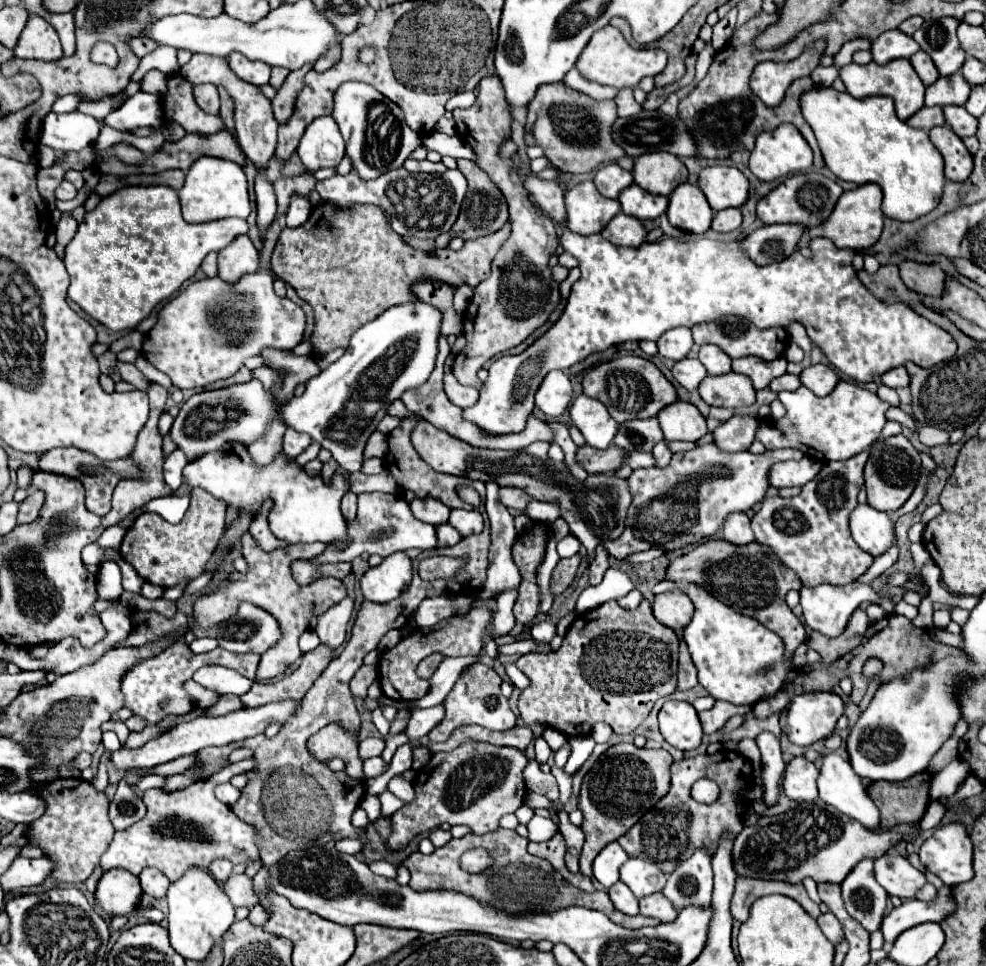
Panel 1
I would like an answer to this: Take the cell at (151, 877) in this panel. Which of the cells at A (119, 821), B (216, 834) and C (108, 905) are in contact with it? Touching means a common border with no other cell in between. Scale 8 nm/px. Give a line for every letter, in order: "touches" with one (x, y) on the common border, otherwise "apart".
A: apart
B: touches (158, 869)
C: touches (140, 884)

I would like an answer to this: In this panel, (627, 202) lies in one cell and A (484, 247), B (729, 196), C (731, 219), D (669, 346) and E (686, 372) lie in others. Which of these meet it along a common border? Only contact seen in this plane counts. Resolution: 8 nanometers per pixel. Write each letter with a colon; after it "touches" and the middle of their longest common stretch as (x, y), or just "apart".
A: apart
B: apart
C: apart
D: apart
E: apart

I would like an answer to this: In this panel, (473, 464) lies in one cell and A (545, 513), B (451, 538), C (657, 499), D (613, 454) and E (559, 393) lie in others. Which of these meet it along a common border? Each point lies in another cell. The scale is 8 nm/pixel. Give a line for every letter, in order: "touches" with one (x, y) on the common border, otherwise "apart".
A: touches (544, 501)
B: apart
C: touches (626, 514)
D: touches (601, 472)
E: apart

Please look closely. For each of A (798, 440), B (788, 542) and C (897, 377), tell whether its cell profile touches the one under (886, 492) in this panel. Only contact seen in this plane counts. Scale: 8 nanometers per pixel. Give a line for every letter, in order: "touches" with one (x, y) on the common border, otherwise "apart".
A: touches (874, 442)
B: touches (863, 468)
C: apart

